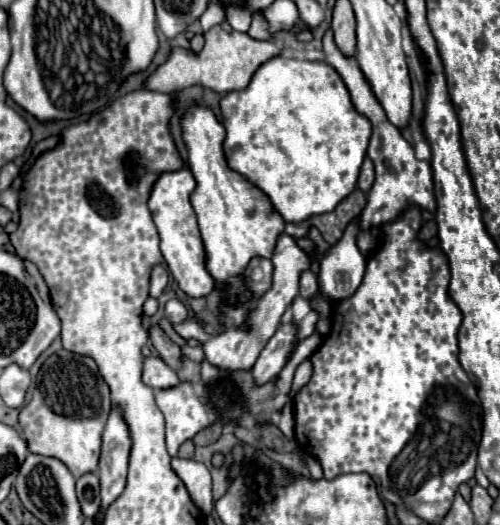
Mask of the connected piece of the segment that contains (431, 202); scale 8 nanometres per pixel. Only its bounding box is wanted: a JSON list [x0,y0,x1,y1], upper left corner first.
[323,29,437,229]

